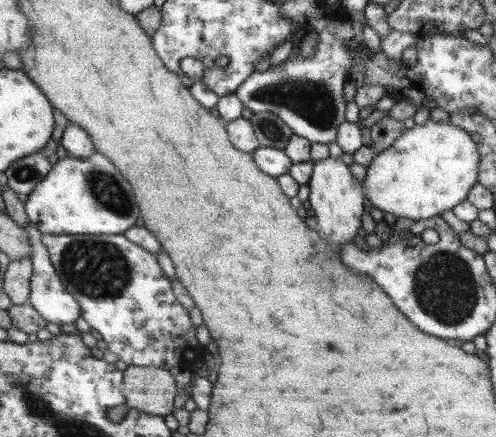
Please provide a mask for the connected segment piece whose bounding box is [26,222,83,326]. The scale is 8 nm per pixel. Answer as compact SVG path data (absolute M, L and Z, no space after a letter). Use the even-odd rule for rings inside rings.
M32 222L26 230L28 230L28 234L30 234L35 262L35 271L31 286L31 303L36 307L36 310L41 312L41 315L44 316L48 322L54 322L54 324L60 326L64 324L75 324L76 320L78 320L83 313L82 305L66 288L64 281L61 279L56 265L50 256L49 248L42 239L44 236L43 232Z

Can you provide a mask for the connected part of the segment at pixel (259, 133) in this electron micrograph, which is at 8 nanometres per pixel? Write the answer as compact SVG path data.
M270 112L254 113L251 124L262 147L284 150L293 135L282 120Z

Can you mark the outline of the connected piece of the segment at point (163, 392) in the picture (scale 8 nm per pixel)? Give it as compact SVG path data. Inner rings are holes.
M129 366L125 370L125 392L129 409L166 416L173 412L178 384L170 370Z

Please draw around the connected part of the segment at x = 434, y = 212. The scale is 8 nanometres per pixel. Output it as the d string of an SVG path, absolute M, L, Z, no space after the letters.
M433 122L406 129L366 167L364 189L370 204L386 214L410 220L428 220L453 210L479 180L480 153L471 136L451 123Z

